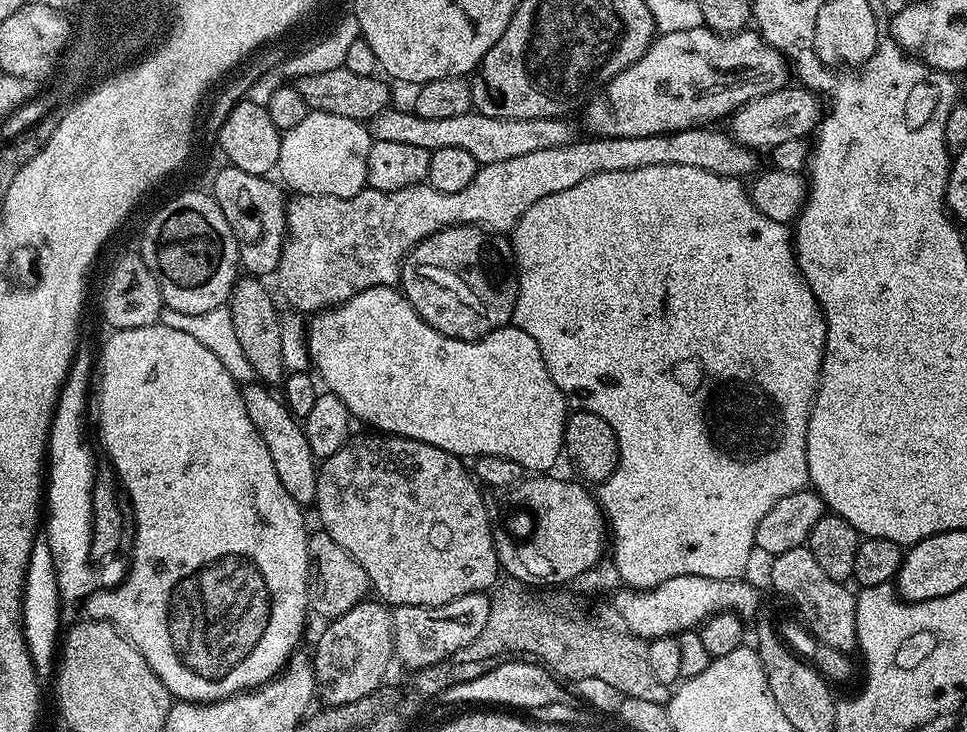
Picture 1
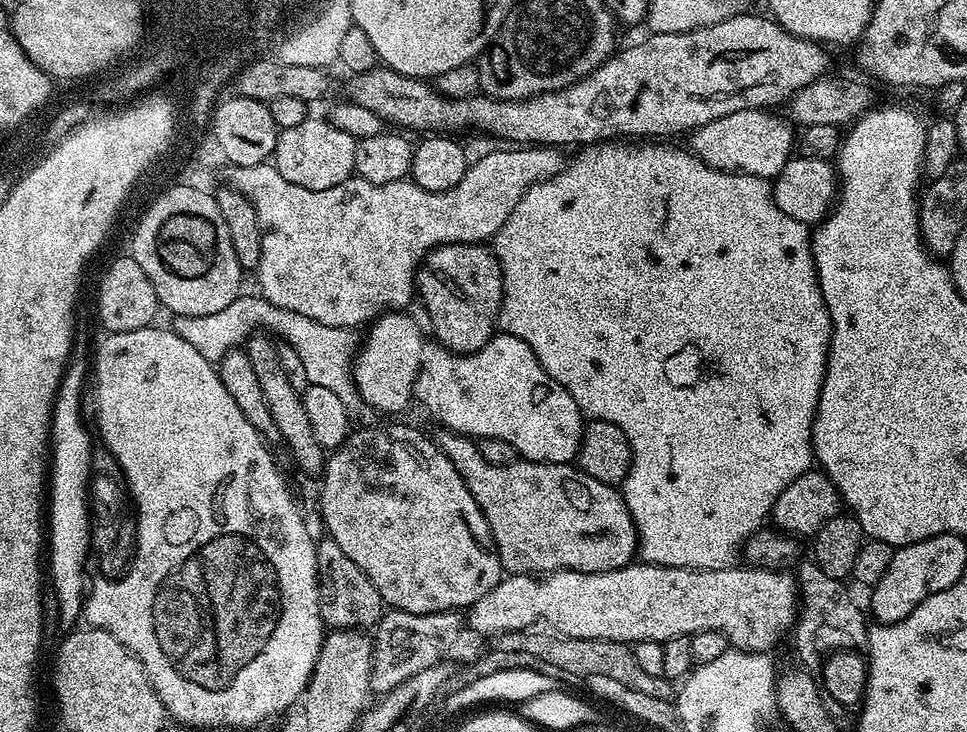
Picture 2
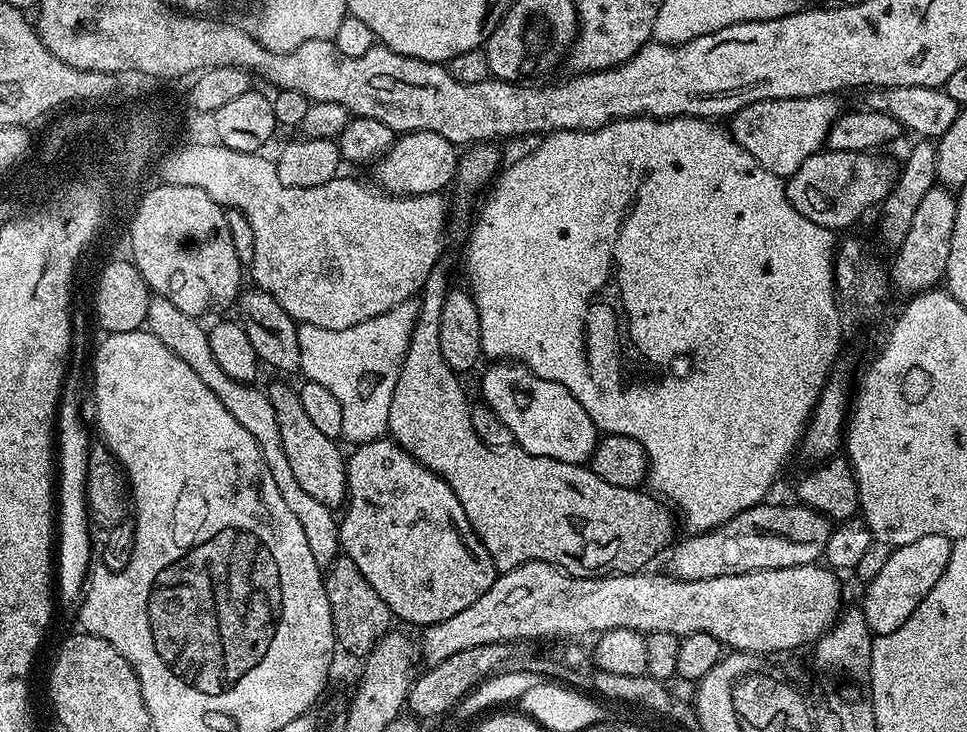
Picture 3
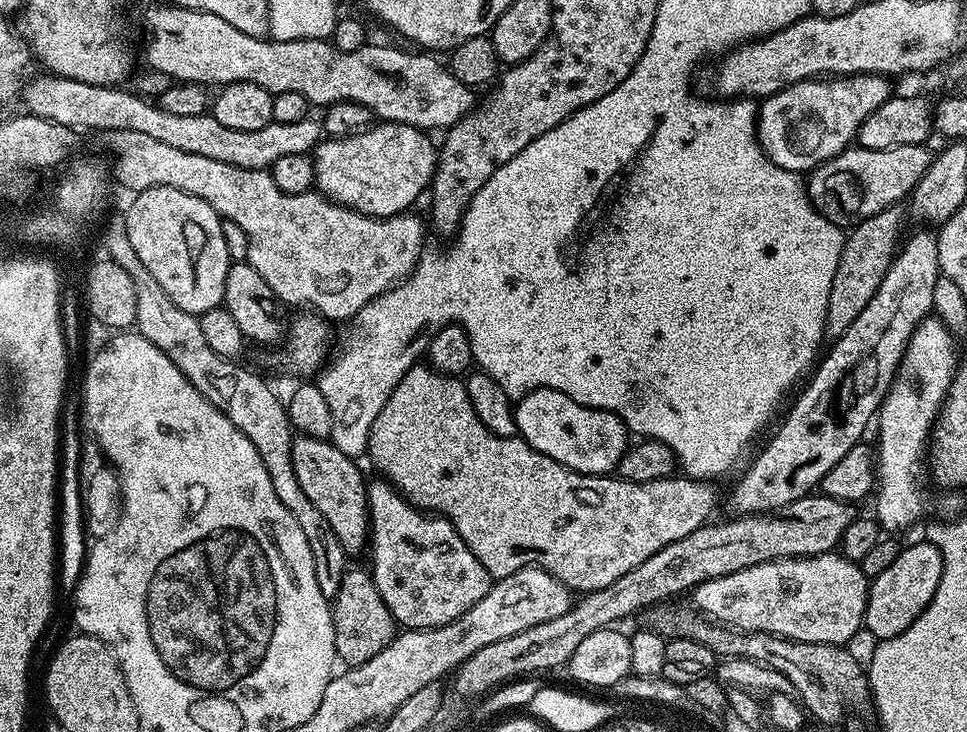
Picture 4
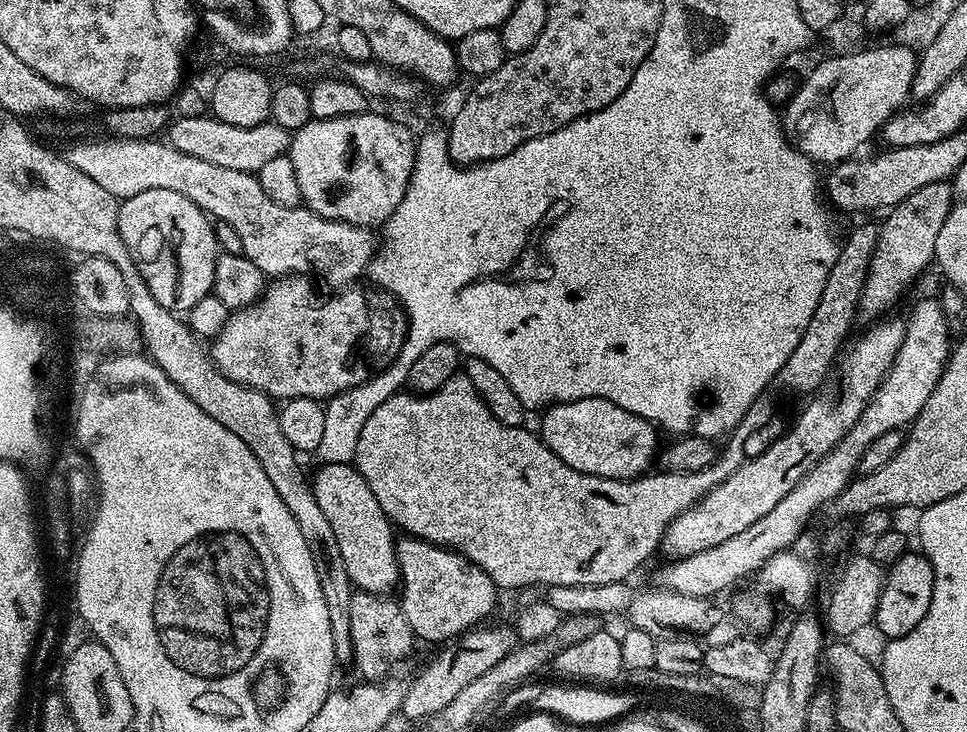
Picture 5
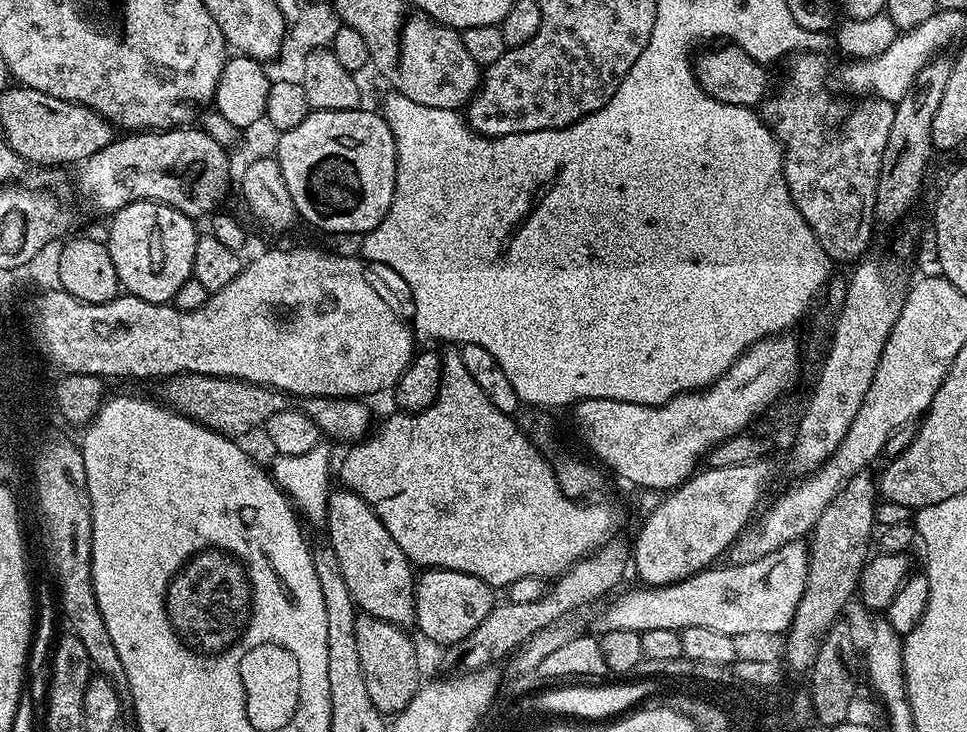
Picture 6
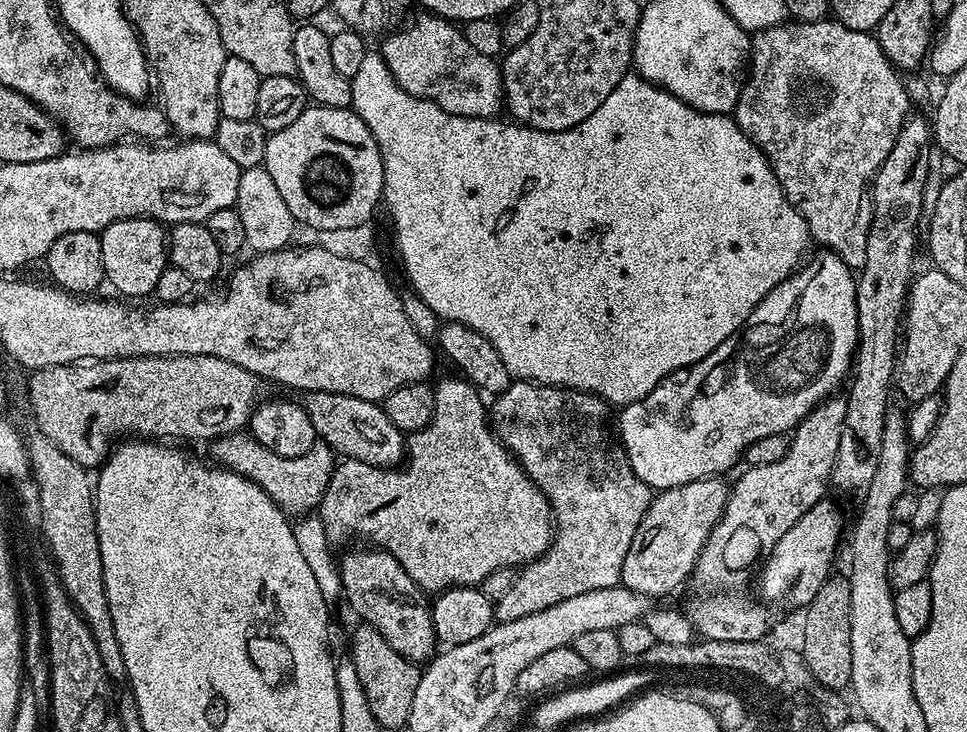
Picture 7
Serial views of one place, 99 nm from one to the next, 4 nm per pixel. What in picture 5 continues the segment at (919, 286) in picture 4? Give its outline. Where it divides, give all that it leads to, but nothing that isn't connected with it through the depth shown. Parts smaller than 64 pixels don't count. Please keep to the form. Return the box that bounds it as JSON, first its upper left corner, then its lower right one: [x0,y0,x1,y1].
[662,314,903,557]

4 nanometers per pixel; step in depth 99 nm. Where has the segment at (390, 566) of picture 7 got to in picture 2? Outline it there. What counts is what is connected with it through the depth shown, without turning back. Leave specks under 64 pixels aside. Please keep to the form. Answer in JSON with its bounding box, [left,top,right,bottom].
[246,334,326,473]

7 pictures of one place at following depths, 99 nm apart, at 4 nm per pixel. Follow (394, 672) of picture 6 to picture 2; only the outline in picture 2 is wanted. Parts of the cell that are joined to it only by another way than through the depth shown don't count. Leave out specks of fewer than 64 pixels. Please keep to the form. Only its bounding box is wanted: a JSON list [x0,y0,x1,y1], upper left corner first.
[316,538,386,630]

